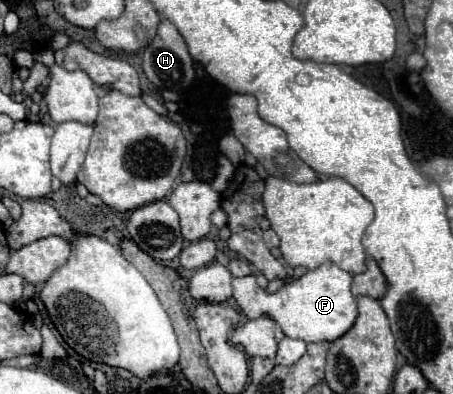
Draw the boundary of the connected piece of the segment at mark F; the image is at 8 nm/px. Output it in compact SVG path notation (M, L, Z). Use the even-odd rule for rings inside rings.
M324 263L314 271L308 271L300 279L294 279L282 287L276 295L266 295L262 287L258 287L254 275L232 279L234 299L242 307L248 319L256 319L262 313L268 313L278 321L286 337L302 339L306 343L322 343L340 339L356 321L358 307L356 297L350 291L352 275L340 269L334 263Z

